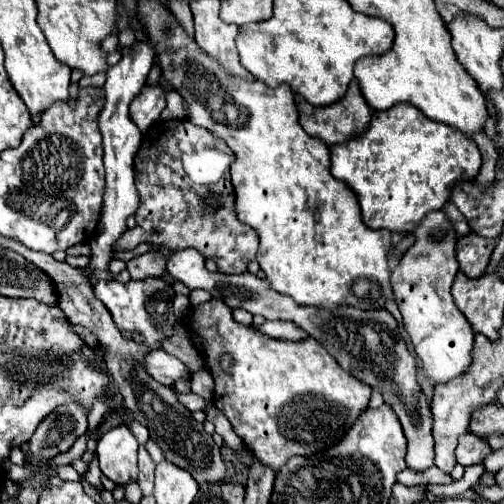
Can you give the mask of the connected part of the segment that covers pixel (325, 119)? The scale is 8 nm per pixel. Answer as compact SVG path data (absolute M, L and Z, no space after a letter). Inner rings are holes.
M353 79L349 83L349 91L347 91L347 97L343 97L341 101L329 105L329 107L313 107L309 105L301 95L295 95L295 101L297 101L297 109L299 109L299 123L301 127L311 135L311 137L317 137L317 139L323 139L327 145L337 145L337 143L345 143L353 137L359 137L361 133L367 131L369 127L369 121L371 121L371 107L367 105L367 101L363 99L361 91L359 91L359 85L357 85L357 79Z

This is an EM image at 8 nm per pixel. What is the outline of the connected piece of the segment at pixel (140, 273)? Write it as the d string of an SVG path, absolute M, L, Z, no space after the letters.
M157 251L137 255L127 263L127 271L131 273L131 279L161 277L165 273L165 257Z

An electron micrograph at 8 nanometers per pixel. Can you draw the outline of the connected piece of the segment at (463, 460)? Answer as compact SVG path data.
M467 433L459 439L459 445L457 445L457 463L461 465L477 465L477 463L483 463L483 459L487 455L491 455L493 449L489 447L489 443L485 439L477 439L473 433Z

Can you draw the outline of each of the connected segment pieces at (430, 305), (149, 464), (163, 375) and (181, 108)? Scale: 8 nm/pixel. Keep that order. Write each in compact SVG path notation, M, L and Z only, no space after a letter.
M435 211L421 221L421 227L417 227L413 235L417 237L417 241L393 269L391 285L395 301L403 315L405 329L411 337L417 357L423 363L423 373L427 381L437 387L467 373L471 365L473 329L467 317L455 307L449 293L451 283L459 271L455 259L457 233L453 231L453 227L449 227L449 223L445 223L445 215L441 215L441 211Z
M141 445L139 447L139 477L137 477L137 483L143 491L143 497L149 497L153 493L153 469L155 469L155 463L149 457L149 453L145 451L145 447Z
M159 349L151 351L151 355L147 355L145 363L147 363L149 375L163 385L175 385L175 381L179 381L179 379L189 381L193 375L185 363L181 363L177 357L169 355L165 351L159 351Z
M175 89L167 91L167 107L163 109L161 119L187 119L187 101Z

